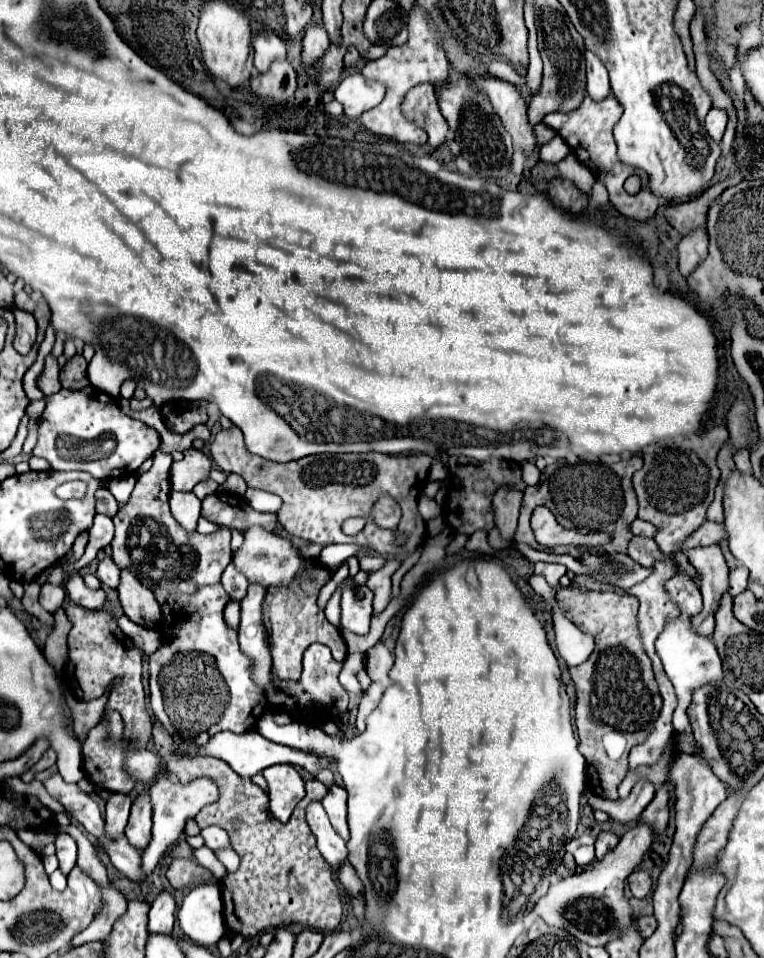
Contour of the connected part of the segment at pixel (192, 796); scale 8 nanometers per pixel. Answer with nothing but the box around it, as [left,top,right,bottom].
[142,772,220,876]

